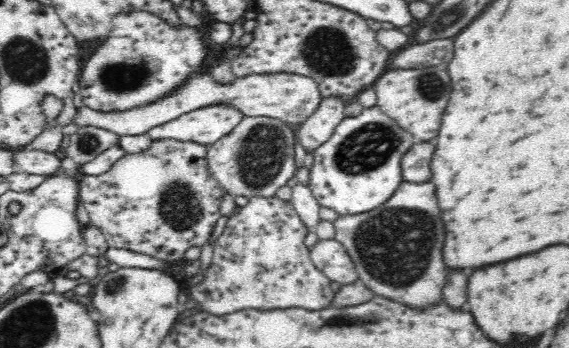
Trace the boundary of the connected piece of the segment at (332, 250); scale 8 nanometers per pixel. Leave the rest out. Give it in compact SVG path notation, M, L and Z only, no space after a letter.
M335 238L318 240L310 251L312 262L331 281L342 285L353 284L358 279L358 273L344 245Z

